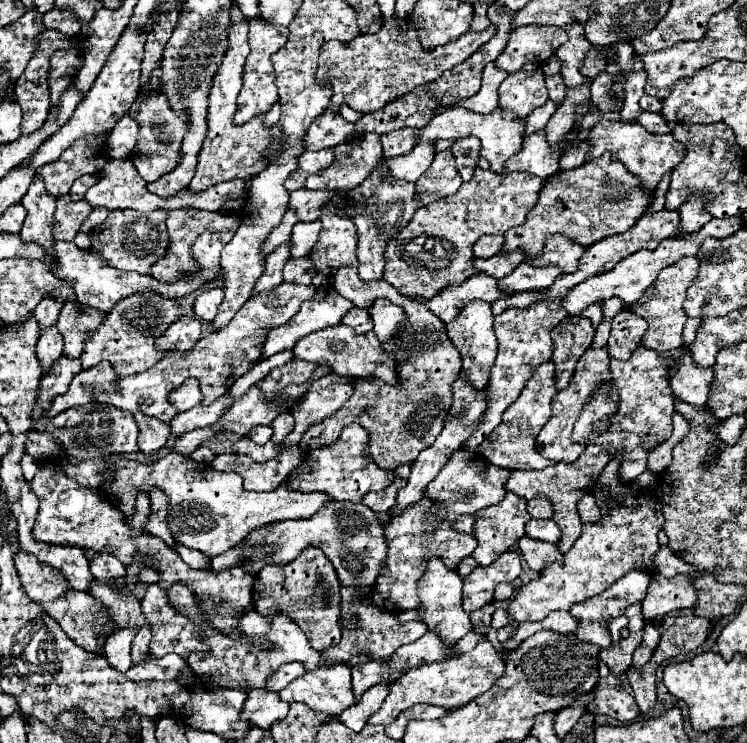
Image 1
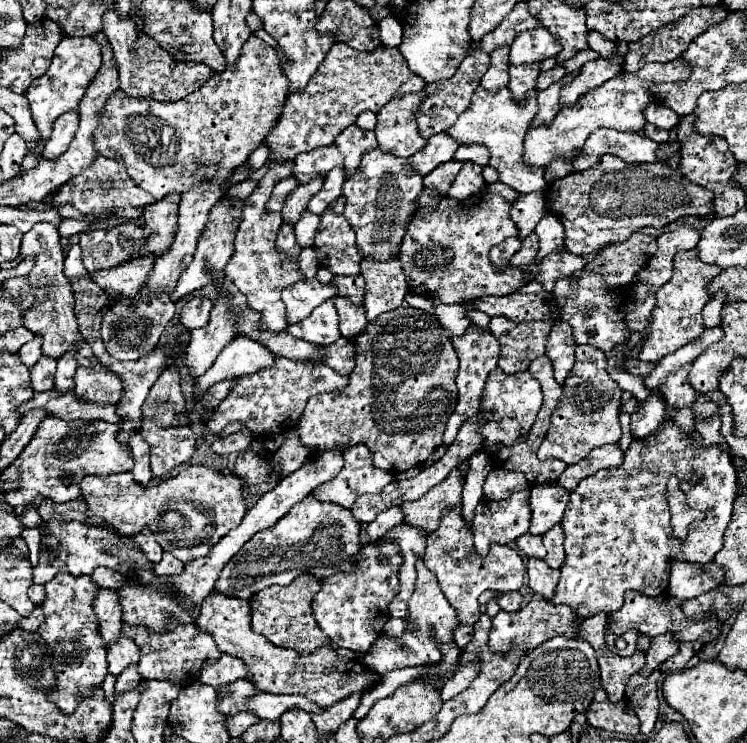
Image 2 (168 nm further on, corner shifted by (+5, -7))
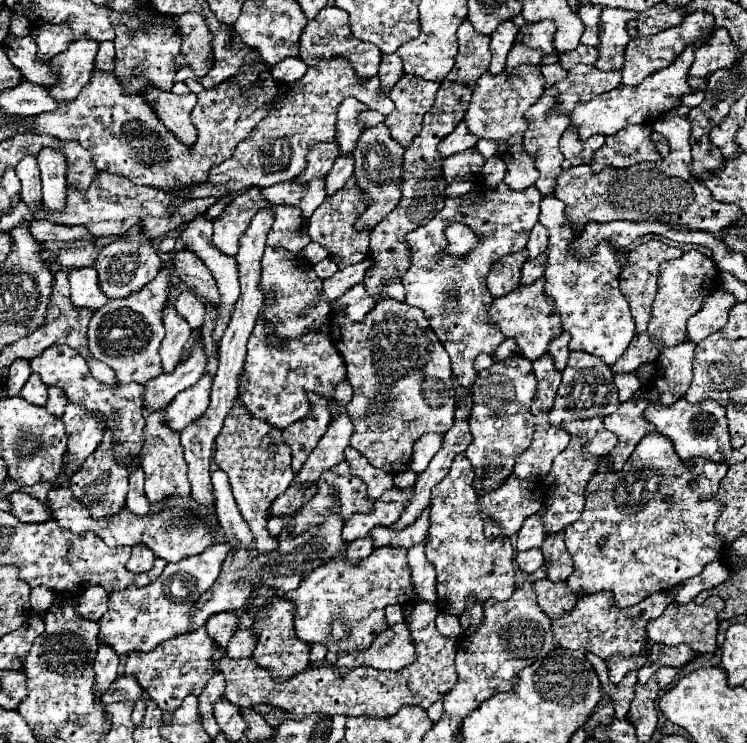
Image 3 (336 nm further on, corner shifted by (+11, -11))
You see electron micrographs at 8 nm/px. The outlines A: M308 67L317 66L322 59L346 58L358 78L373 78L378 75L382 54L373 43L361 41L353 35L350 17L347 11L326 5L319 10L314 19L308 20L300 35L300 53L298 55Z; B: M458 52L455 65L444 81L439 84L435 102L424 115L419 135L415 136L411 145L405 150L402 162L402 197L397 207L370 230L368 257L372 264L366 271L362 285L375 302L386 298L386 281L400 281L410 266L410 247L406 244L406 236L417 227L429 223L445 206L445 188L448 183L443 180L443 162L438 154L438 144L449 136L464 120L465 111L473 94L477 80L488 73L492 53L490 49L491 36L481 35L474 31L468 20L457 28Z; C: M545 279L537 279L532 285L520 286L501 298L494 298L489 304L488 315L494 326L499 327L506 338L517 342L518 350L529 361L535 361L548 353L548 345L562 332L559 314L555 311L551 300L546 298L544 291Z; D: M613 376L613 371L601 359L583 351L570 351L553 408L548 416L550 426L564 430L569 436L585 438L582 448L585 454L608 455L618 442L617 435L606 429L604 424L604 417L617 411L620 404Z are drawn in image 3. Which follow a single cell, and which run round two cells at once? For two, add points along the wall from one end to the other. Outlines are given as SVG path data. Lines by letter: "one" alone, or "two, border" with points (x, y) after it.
A: one
B: one
C: one
D: one

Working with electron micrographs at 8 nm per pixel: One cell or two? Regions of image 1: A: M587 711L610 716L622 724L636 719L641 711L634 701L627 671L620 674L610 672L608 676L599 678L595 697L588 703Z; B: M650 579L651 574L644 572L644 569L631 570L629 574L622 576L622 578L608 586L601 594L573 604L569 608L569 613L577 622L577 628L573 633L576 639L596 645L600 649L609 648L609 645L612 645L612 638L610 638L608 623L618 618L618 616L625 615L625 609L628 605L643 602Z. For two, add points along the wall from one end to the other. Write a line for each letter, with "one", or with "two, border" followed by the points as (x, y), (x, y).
A: one
B: one

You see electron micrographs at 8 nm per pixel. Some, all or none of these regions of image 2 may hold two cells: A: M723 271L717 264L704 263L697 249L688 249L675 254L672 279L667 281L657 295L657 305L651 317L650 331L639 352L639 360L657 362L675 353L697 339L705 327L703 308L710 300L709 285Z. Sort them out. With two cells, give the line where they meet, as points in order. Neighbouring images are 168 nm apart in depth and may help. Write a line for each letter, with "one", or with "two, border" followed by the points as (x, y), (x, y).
A: one

